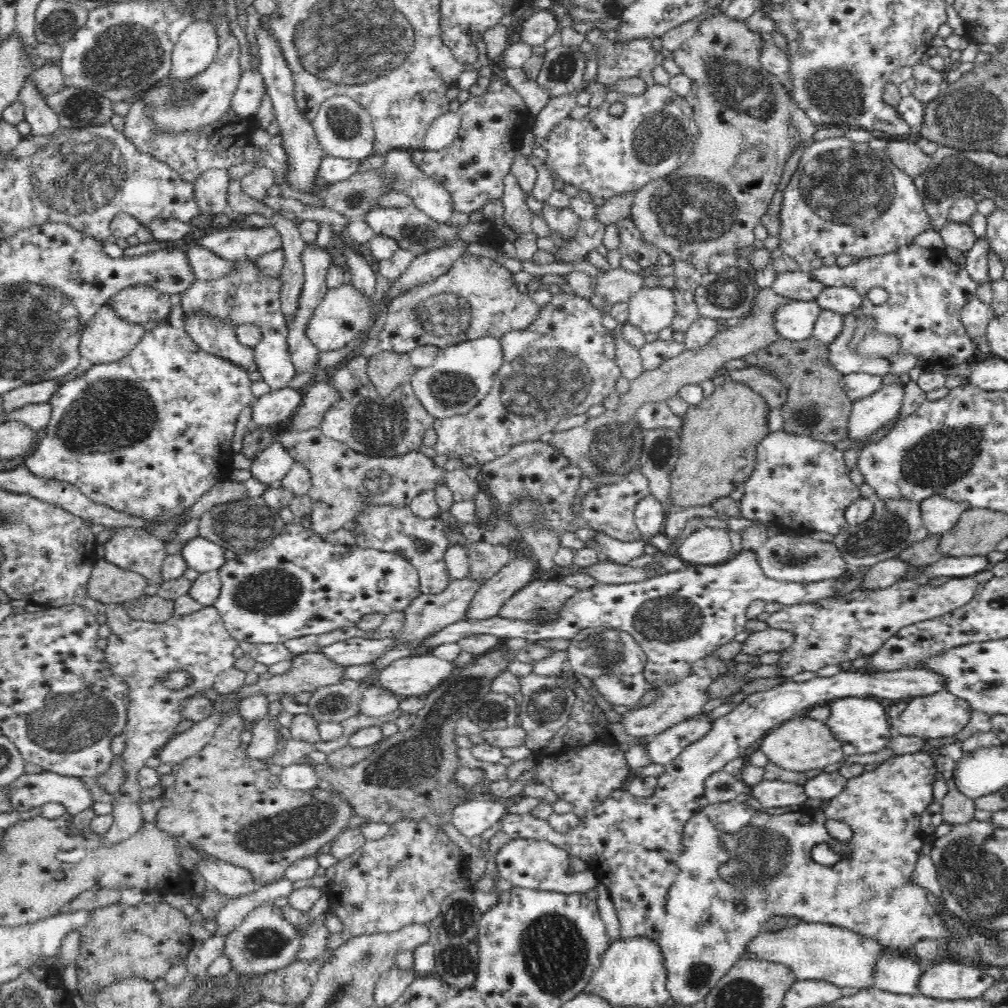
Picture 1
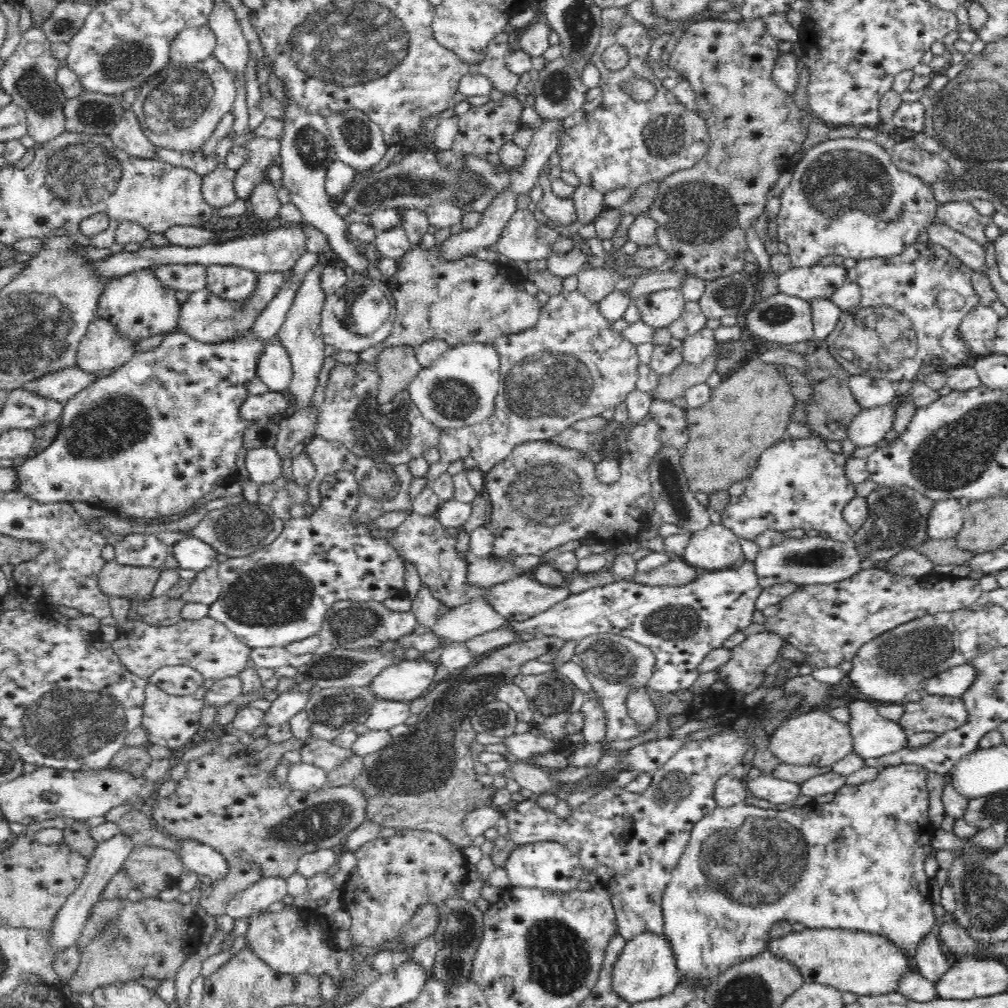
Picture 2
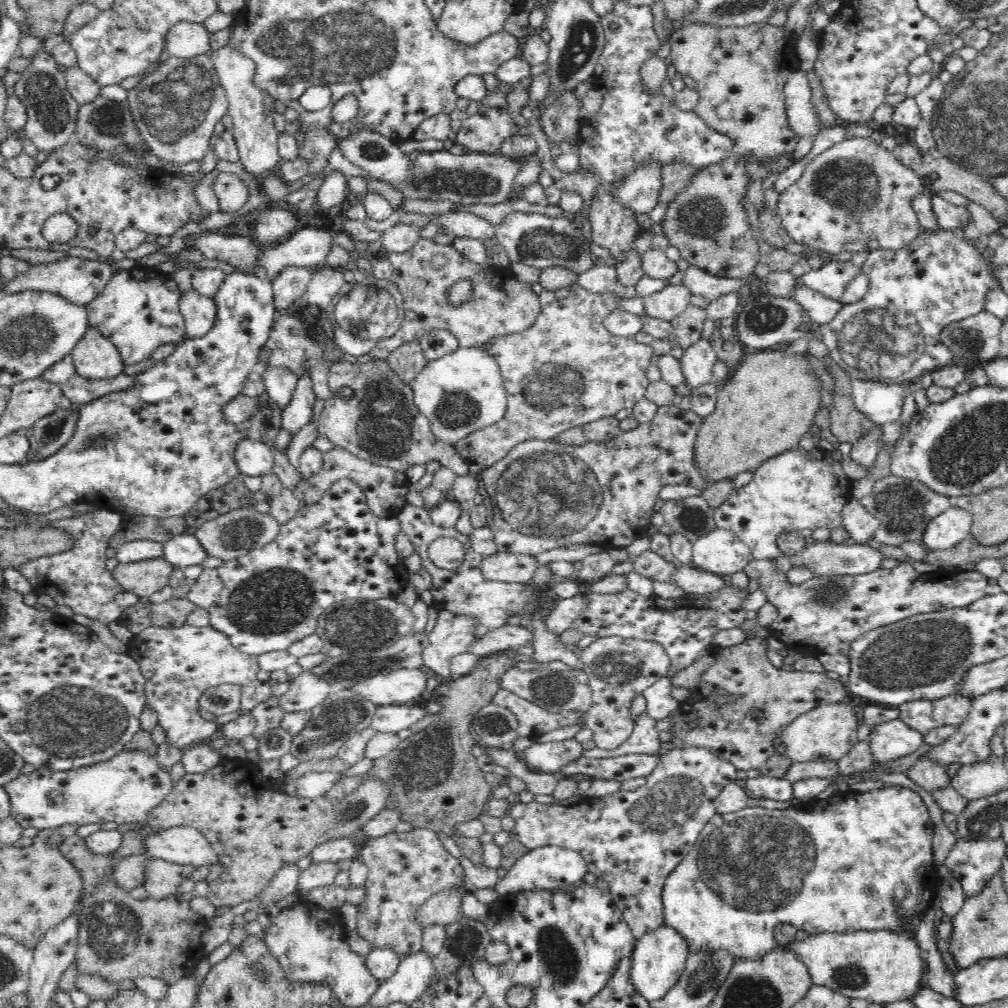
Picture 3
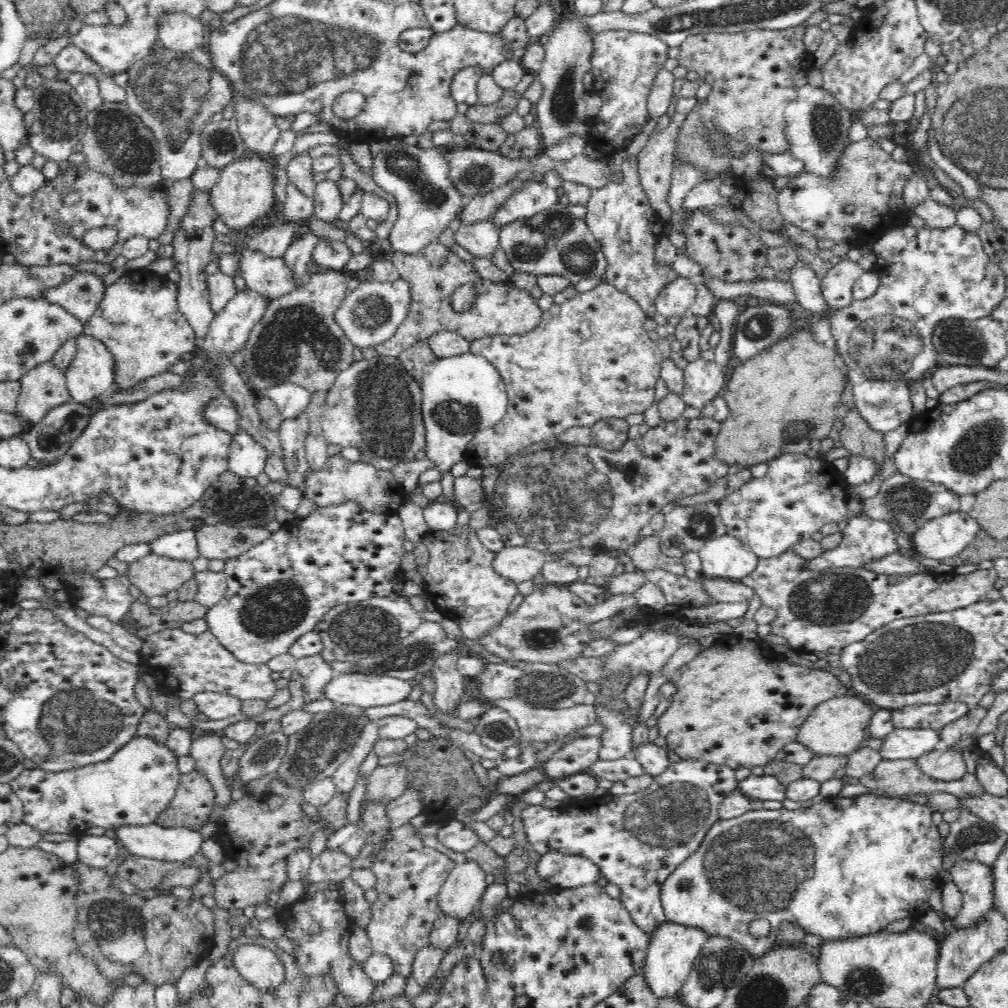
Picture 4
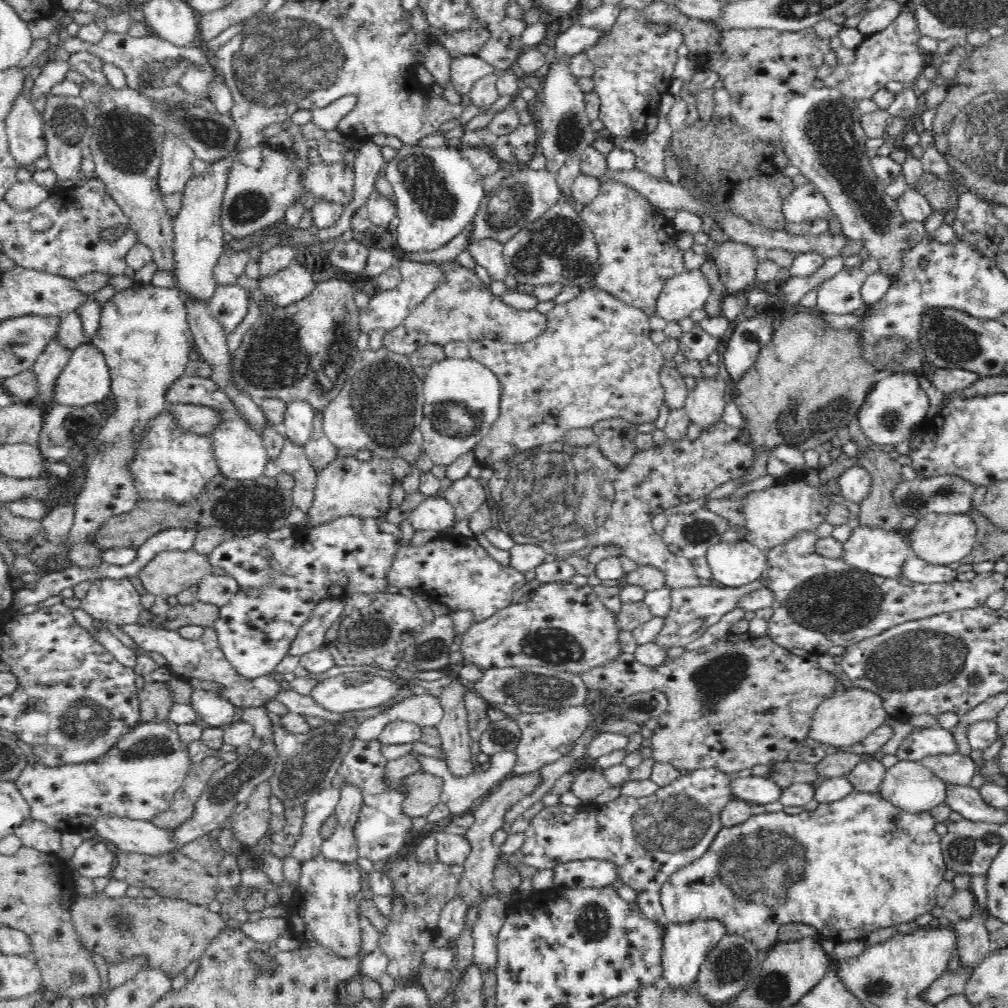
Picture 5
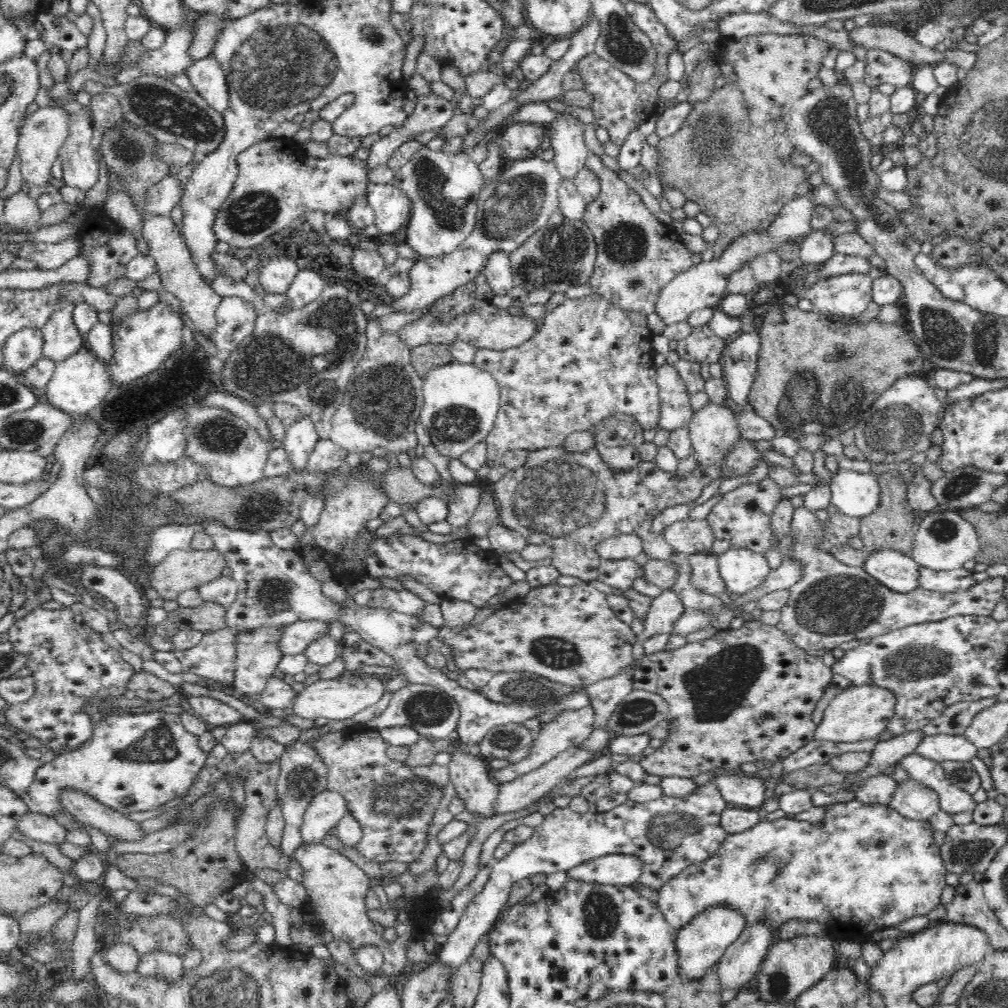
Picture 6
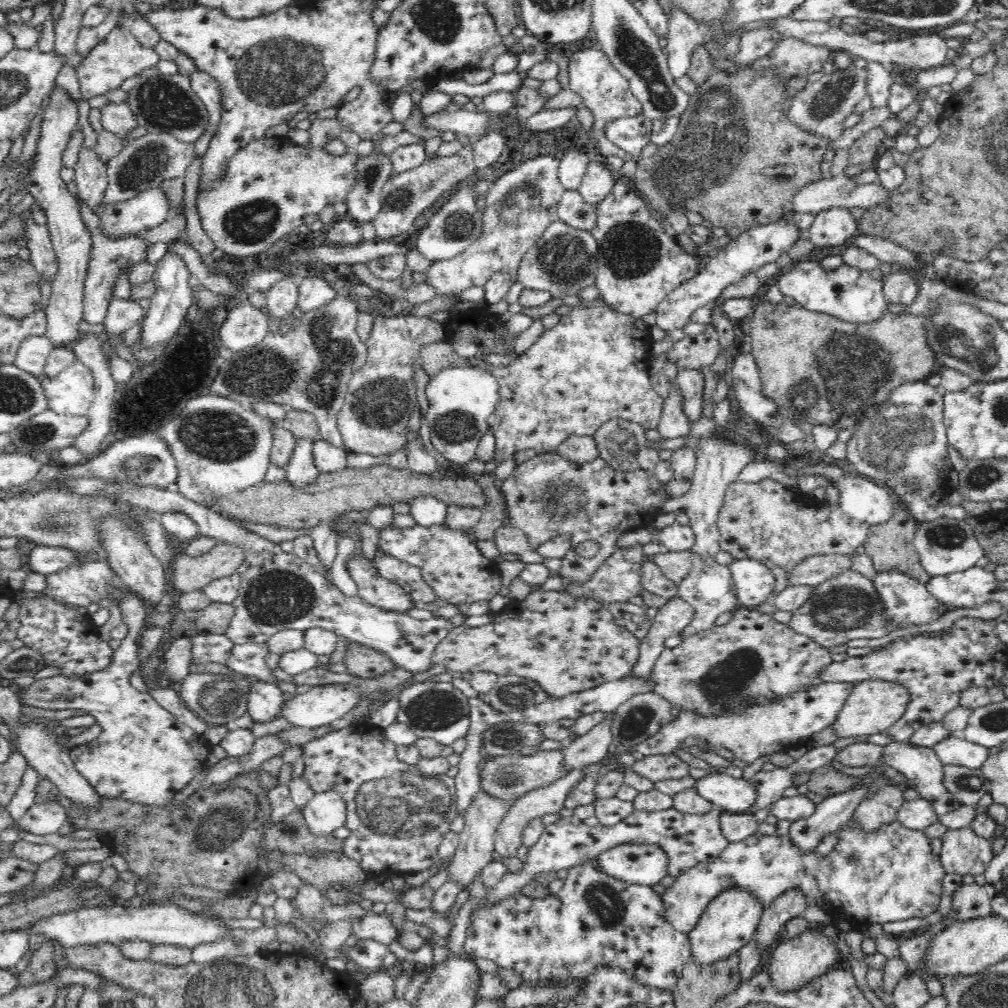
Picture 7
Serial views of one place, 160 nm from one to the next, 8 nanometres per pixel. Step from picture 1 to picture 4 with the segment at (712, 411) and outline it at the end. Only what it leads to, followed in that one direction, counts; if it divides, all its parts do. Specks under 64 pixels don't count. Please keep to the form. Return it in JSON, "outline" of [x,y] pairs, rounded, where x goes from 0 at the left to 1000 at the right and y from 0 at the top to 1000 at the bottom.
{"outline":[[[801,320],[800,322],[792,321],[787,323],[780,331],[780,335],[770,337],[768,341],[765,341],[756,349],[753,349],[750,354],[743,355],[732,362],[726,369],[725,375],[720,380],[716,389],[717,394],[722,400],[724,411],[721,413],[721,416],[715,420],[715,428],[711,433],[709,440],[709,452],[712,452],[712,455],[718,457],[718,459],[720,459],[720,461],[722,461],[725,465],[736,463],[746,464],[750,460],[769,456],[771,452],[778,449],[799,449],[801,446],[804,446],[806,437],[815,438],[817,435],[822,434],[823,428],[829,418],[829,403],[831,403],[831,401],[835,401],[833,399],[833,395],[835,395],[837,385],[842,379],[840,373],[841,366],[842,365],[839,363],[838,358],[833,354],[830,344],[826,340],[825,336],[823,338],[819,337],[810,339],[804,320]]]}

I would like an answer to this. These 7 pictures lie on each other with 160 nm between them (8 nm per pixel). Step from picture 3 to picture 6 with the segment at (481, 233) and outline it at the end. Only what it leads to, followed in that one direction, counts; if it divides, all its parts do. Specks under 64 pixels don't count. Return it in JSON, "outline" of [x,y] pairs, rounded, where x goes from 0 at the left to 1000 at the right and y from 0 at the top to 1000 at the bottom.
{"outline":[[[490,250],[480,266],[481,279],[490,293],[502,293],[511,284],[506,263],[506,254],[500,250]]]}

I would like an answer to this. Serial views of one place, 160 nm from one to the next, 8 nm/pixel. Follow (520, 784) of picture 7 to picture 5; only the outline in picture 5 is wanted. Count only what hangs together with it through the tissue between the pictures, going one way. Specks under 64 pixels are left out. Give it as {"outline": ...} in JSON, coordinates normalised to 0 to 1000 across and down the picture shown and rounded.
{"outline":[[[581,700],[563,701],[546,704],[536,708],[519,707],[512,711],[512,716],[517,723],[517,732],[511,744],[513,755],[507,770],[518,769],[536,764],[543,758],[552,756],[558,748],[555,742],[563,738],[570,738],[579,726],[583,724],[587,715],[585,704]]]}

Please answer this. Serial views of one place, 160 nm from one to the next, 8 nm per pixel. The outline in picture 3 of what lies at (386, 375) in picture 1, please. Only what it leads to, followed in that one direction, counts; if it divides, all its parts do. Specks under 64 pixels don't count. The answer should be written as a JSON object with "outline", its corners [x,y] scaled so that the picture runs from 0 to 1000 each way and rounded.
{"outline":[[[415,338],[400,341],[384,355],[386,364],[397,373],[399,379],[408,381],[426,358]]]}

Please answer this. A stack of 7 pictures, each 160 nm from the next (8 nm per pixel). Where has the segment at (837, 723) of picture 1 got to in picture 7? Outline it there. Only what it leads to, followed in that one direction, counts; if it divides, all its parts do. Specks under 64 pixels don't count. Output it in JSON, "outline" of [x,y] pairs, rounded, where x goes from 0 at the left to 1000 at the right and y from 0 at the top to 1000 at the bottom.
{"outline":[[[938,732],[926,740],[937,759],[946,758],[973,763],[982,750],[982,743],[952,732]]]}

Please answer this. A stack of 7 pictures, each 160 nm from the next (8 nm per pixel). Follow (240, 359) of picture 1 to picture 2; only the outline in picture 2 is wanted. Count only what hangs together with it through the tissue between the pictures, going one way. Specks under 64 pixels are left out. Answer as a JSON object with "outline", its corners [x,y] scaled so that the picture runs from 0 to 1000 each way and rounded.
{"outline":[[[270,270],[256,272],[255,287],[251,290],[247,301],[241,306],[234,305],[232,301],[220,298],[205,286],[188,291],[187,296],[180,301],[178,310],[177,329],[181,329],[194,338],[202,340],[216,340],[240,334],[252,324],[255,313],[264,306],[264,302],[274,294],[282,280],[282,271]]]}

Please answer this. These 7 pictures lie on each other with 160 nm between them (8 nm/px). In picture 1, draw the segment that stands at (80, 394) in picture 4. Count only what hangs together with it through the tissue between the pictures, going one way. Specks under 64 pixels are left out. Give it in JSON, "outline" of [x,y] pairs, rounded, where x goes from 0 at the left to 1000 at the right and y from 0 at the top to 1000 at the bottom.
{"outline":[[[100,304],[78,339],[78,350],[91,362],[107,361],[129,351],[145,332],[143,323],[127,321],[107,305]]]}

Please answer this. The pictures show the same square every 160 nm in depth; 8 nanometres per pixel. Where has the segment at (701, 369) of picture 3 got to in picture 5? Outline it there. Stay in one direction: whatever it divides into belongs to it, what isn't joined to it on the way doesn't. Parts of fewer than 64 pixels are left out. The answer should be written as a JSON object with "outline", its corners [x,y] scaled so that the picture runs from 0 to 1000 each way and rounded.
{"outline":[[[714,375],[693,376],[693,380],[684,388],[678,406],[685,419],[698,428],[703,428],[711,419],[716,418],[720,403],[720,381]]]}

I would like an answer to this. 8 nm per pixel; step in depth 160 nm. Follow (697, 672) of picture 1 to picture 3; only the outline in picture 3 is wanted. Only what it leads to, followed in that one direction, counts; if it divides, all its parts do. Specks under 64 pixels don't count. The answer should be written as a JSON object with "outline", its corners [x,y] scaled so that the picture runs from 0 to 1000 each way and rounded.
{"outline":[[[602,631],[595,632],[591,637],[581,642],[578,645],[574,658],[585,672],[583,681],[586,684],[587,699],[580,710],[580,719],[587,724],[589,728],[587,734],[591,741],[597,744],[611,744],[619,739],[627,729],[630,720],[628,713],[625,711],[628,693],[645,681],[649,681],[655,673],[662,672],[662,667],[665,661],[667,661],[665,651],[663,651],[657,639],[651,636],[636,636],[635,634],[631,635],[623,632]]]}

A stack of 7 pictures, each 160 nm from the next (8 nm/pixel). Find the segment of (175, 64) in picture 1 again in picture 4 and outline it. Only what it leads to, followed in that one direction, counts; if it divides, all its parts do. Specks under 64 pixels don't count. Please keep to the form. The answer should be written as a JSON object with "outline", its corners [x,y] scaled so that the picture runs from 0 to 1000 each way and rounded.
{"outline":[[[163,12],[157,18],[157,43],[177,53],[203,47],[204,26],[186,12]]]}

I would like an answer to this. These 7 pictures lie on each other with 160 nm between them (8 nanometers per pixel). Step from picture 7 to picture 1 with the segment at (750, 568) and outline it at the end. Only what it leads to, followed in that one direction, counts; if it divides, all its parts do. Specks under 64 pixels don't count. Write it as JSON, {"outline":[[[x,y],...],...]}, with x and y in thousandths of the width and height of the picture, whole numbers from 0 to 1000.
{"outline":[[[698,523],[682,532],[670,547],[682,560],[713,561],[728,554],[722,525]]]}

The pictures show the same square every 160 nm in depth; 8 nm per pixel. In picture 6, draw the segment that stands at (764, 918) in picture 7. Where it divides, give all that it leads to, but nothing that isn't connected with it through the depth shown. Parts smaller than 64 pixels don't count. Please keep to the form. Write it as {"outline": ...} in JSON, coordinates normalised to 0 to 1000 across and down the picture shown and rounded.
{"outline":[[[746,915],[734,926],[733,933],[711,954],[712,968],[718,980],[732,980],[751,970],[756,953],[771,928],[759,915]]]}

